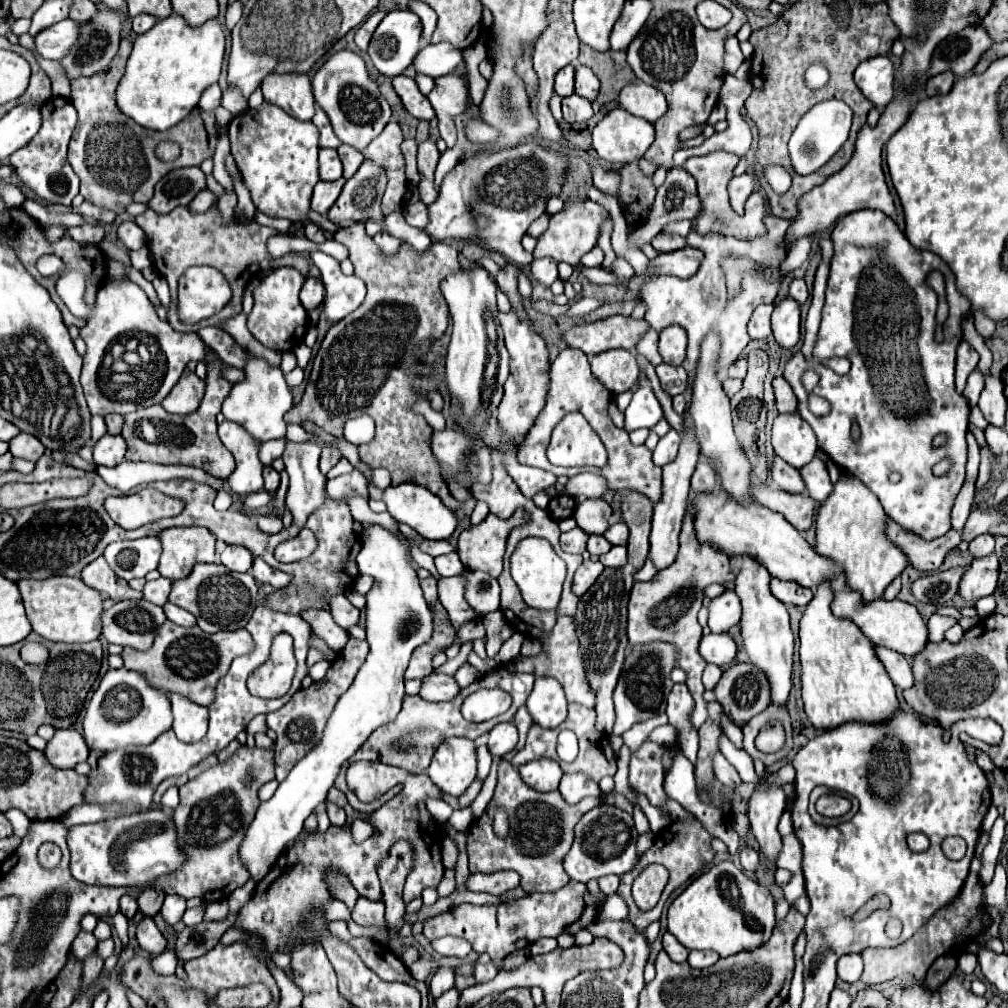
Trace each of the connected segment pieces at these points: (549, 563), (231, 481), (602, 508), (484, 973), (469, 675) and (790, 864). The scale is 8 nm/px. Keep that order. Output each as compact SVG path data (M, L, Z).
M525 538L517 544L511 556L511 576L521 590L521 596L527 606L539 610L555 610L560 601L563 583L567 574L565 562L555 554L547 540Z
M225 420L223 424L219 424L219 438L227 446L227 450L233 454L235 464L237 464L235 470L227 476L227 480L223 480L223 482L227 482L231 494L243 496L243 494L253 494L253 492L263 490L263 476L261 476L263 464L261 464L261 460L257 456L259 454L259 440L251 438L243 426L239 426L239 424L231 422L231 420Z
M589 498L589 500L579 500L573 512L573 518L577 526L587 532L587 534L603 534L609 528L609 518L611 518L611 506L601 500L601 498Z
M475 962L475 980L477 984L481 982L489 982L491 978L497 976L497 968L489 962L489 964L481 964L481 962Z
M465 662L465 664L455 672L453 678L455 678L455 682L459 684L459 688L467 688L471 682L475 682L475 680L479 678L479 670Z
M795 834L783 838L783 848L777 858L777 868L787 868L791 874L801 872L801 844Z

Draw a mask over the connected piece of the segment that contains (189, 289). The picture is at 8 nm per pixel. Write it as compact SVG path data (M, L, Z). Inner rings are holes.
M210 266L189 268L179 280L179 318L195 324L217 314L231 298L223 274Z

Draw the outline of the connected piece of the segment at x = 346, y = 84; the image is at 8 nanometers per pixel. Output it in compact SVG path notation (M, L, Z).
M341 50L337 54L333 54L317 70L311 86L313 86L315 102L327 112L337 138L343 144L357 148L359 152L363 152L367 148L367 144L377 134L381 134L381 130L391 120L391 108L389 108L387 100L379 94L377 84L369 78L365 62L359 54L353 54L349 50Z

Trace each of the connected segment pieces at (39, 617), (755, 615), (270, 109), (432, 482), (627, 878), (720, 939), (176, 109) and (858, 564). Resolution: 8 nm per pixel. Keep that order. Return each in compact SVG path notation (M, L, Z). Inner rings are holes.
M51 576L47 580L19 580L19 592L25 602L33 632L51 642L91 642L101 634L99 616L103 598L97 590L83 584L81 578Z
M743 556L743 568L739 576L735 578L735 592L743 606L741 616L741 638L743 648L751 660L751 664L757 670L763 670L767 674L769 686L771 686L771 704L787 704L789 692L791 692L791 674L793 674L793 632L789 628L789 614L787 608L773 598L769 592L769 580L771 574L765 566L755 562L749 556Z
M263 104L261 110L247 110L241 116L233 118L229 124L229 140L231 140L231 154L237 162L237 168L243 176L245 186L251 192L253 204L259 212L267 216L287 218L291 222L301 222L309 210L313 186L319 182L317 174L317 152L319 152L319 130L313 122L301 122L285 114L279 106Z
M361 222L349 228L341 228L339 232L333 234L333 238L343 246L347 246L349 260L355 266L355 276L359 276L367 284L367 298L355 312L351 312L347 318L343 318L341 322L329 328L315 356L315 368L311 372L305 394L301 402L285 414L285 420L293 424L313 422L315 426L329 432L331 436L343 438L343 426L349 418L357 418L359 414L369 414L377 424L377 432L371 444L357 448L361 460L371 468L387 468L391 472L393 484L415 482L419 486L429 488L453 512L457 512L461 510L461 502L451 496L447 484L439 478L439 466L431 456L429 438L433 434L433 428L427 424L423 416L413 414L409 410L409 404L417 398L413 382L419 374L413 372L413 364L423 362L423 356L429 352L431 342L441 338L449 324L449 306L441 294L441 282L443 278L447 278L447 274L457 274L461 270L459 250L445 242L433 242L429 252L419 256L419 254L413 254L413 250L407 244L401 244L401 250L395 258L383 258L379 250L375 250L371 236L365 234L365 228Z
M691 818L691 820L675 820L675 822L671 822L665 830L661 830L661 832L657 834L653 846L641 856L639 864L635 866L635 870L631 870L629 874L623 874L623 876L621 876L621 886L619 886L617 894L625 898L625 902L627 902L627 906L629 906L629 922L633 922L637 930L645 930L651 922L659 920L661 910L663 910L663 904L665 904L665 900L669 898L669 894L671 894L675 888L679 888L681 884L685 884L695 872L699 872L705 864L709 864L709 862L713 860L715 850L713 850L713 846L711 846L711 840L713 840L713 834L709 834L709 832L705 830L705 826L703 826L697 818ZM649 864L661 864L661 866L665 866L665 868L669 870L669 884L665 886L659 904L657 904L651 912L643 912L643 910L639 910L637 904L631 900L631 884L633 884L633 880L641 874L641 870L647 868Z
M731 860L715 864L695 878L669 906L669 932L687 950L715 950L721 958L765 944L775 926L773 896L767 888L745 876Z
M171 14L133 42L125 74L117 88L117 106L123 114L149 130L167 130L179 124L197 104L205 88L221 74L225 32L217 18L201 26L189 26L183 16Z
M841 476L835 484L833 494L821 504L815 520L815 550L843 568L847 588L859 592L865 604L869 604L871 600L879 600L885 588L907 566L905 554L897 546L893 546L883 534L885 518L887 516L877 496L867 486L863 486L863 482L859 482L855 476Z

